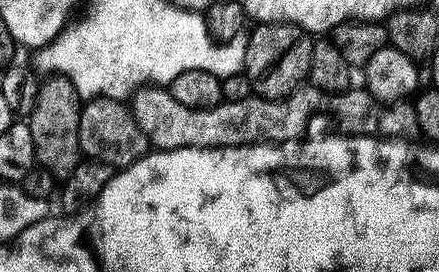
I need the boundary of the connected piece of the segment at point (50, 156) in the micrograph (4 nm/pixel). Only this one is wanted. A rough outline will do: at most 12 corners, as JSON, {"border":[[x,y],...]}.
{"border":[[41,79],[28,116],[36,163],[64,180],[83,161],[72,80]]}

